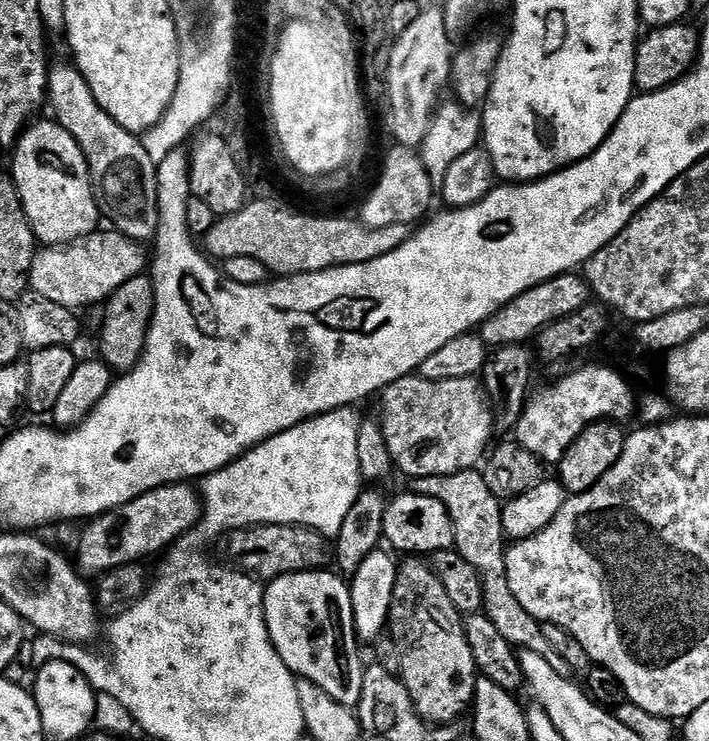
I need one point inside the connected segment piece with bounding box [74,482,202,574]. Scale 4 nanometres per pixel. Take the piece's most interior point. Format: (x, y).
(153, 522)

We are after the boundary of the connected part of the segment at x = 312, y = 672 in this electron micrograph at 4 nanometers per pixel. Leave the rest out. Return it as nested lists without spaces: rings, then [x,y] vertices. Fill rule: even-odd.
[[[332,570],[295,572],[279,576],[267,585],[264,594],[264,613],[270,638],[286,666],[297,677],[313,680],[330,698],[355,709],[362,698],[362,682],[366,660],[360,657],[361,641],[352,622],[352,590],[332,573]]]

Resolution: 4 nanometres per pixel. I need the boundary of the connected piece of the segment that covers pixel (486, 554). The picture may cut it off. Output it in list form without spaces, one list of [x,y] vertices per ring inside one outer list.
[[[475,469],[449,476],[421,476],[411,481],[410,488],[418,495],[438,499],[449,512],[455,532],[454,548],[466,562],[470,562],[470,566],[474,566],[474,570],[478,570],[484,587],[483,615],[491,616],[494,627],[508,636],[510,628],[504,621],[508,616],[508,608],[504,604],[496,608],[496,600],[514,601],[514,590],[510,590],[510,582],[506,578],[506,537],[502,526],[504,510],[500,497],[492,493],[483,475]]]

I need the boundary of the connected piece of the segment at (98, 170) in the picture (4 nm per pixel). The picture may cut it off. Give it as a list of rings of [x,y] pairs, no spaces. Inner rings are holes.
[[[53,63],[48,70],[48,90],[46,93],[47,103],[52,104],[51,115],[57,124],[62,125],[69,134],[76,139],[78,146],[82,146],[82,154],[86,154],[88,169],[92,175],[92,188],[96,191],[96,203],[100,211],[106,217],[113,229],[121,232],[123,236],[129,236],[132,240],[141,242],[152,242],[156,239],[158,230],[158,178],[156,177],[157,165],[146,154],[146,146],[143,139],[135,132],[128,132],[118,122],[102,110],[98,104],[98,98],[90,90],[86,78],[80,73],[75,63],[68,64]]]

